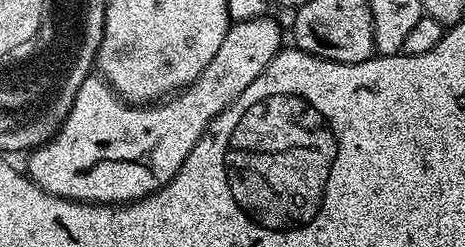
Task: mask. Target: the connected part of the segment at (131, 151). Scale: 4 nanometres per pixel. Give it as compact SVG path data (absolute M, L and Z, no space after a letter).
M270 16L249 18L244 22L234 22L220 44L220 52L208 60L208 68L191 86L177 94L153 104L128 104L119 98L117 92L101 76L87 76L80 90L76 92L71 110L61 122L58 133L41 146L31 149L30 159L24 166L31 182L35 182L47 194L67 198L69 202L89 202L91 204L129 204L140 198L147 198L157 190L163 190L176 176L184 160L202 135L210 129L210 123L220 112L224 112L235 100L268 68L268 64L283 49L282 30Z

